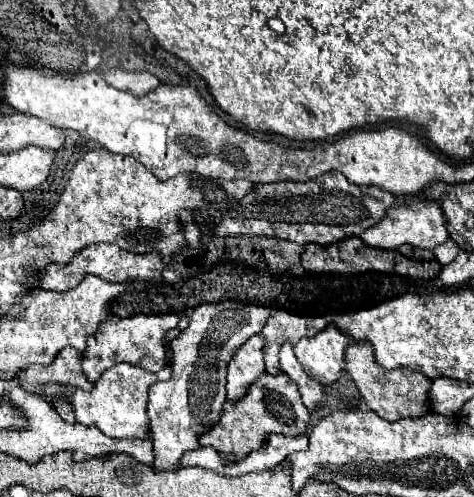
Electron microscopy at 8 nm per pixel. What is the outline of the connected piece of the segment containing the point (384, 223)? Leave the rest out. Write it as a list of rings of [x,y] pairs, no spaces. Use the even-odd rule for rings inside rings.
[[[421,192],[407,194],[407,200],[403,200],[403,194],[395,194],[395,198],[399,198],[399,200],[393,202],[393,206],[387,210],[387,214],[379,220],[379,224],[375,224],[373,228],[367,228],[367,232],[361,234],[361,240],[367,246],[375,246],[375,248],[383,248],[383,250],[395,250],[401,244],[411,244],[417,248],[433,250],[435,246],[449,240],[445,214],[443,214],[443,208],[439,202],[427,200]]]

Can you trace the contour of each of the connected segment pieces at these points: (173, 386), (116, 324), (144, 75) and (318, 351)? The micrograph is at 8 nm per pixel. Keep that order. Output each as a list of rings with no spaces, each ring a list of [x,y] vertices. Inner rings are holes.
[[[223,302],[223,304],[201,304],[193,310],[189,326],[171,342],[173,350],[173,376],[167,382],[157,382],[149,388],[149,424],[155,448],[155,472],[157,470],[179,470],[179,458],[185,450],[199,448],[197,436],[207,432],[221,414],[225,402],[225,368],[239,346],[261,332],[269,308],[255,304]],[[221,362],[223,366],[217,366]]]
[[[163,314],[163,316],[129,316],[129,318],[107,318],[99,324],[97,332],[87,338],[87,348],[83,352],[83,372],[89,382],[95,382],[101,372],[107,368],[119,364],[119,362],[129,362],[141,368],[147,368],[149,372],[157,372],[165,364],[165,346],[163,338],[165,332],[175,328],[179,322],[177,314]]]
[[[115,68],[105,70],[103,78],[111,86],[115,86],[123,92],[131,92],[133,96],[145,96],[147,92],[155,90],[161,84],[159,78],[149,72],[125,72],[125,70],[115,70]]]
[[[325,326],[317,336],[299,340],[293,350],[303,370],[321,384],[331,384],[341,376],[347,336],[333,326]]]

